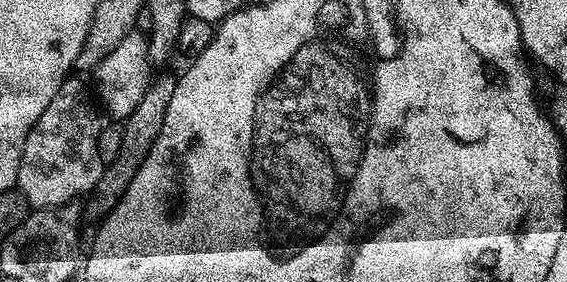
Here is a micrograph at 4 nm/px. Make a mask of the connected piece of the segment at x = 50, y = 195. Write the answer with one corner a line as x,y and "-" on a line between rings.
77,77
63,81
56,97
48,104
48,109
40,113
40,121
32,125
28,137
24,141
24,153
20,157
20,173
16,184
17,190
22,192
27,203
34,209
49,209
63,207
65,203
73,203
78,195
89,196
100,181
104,166
98,152
98,138
102,132
103,120
98,120
98,111
95,100
86,92
86,87

